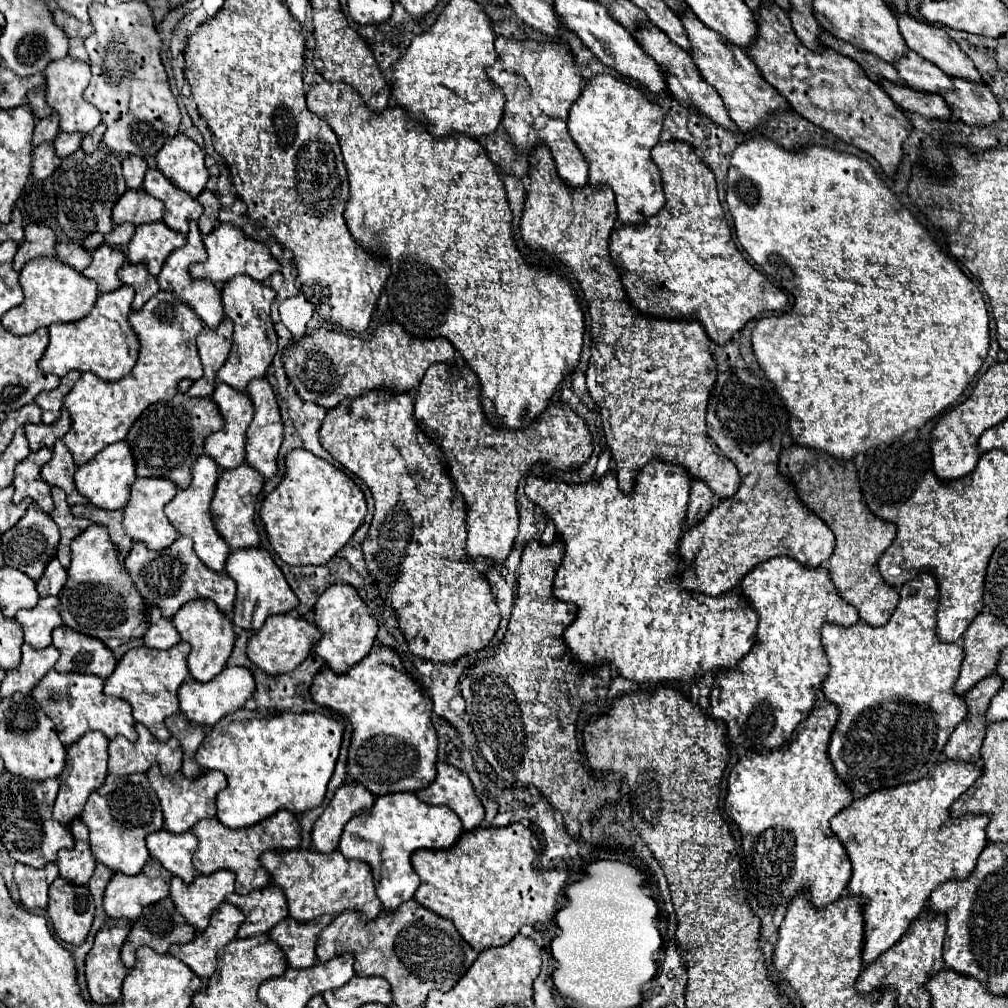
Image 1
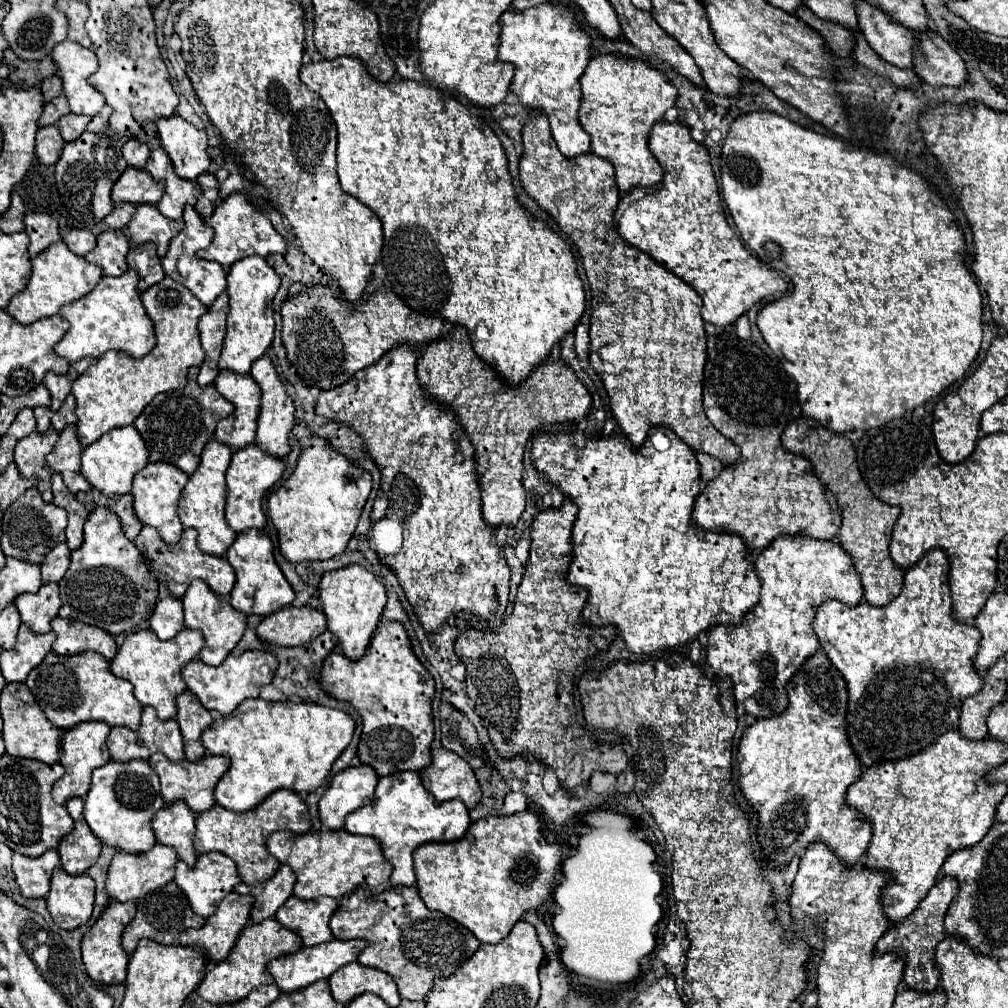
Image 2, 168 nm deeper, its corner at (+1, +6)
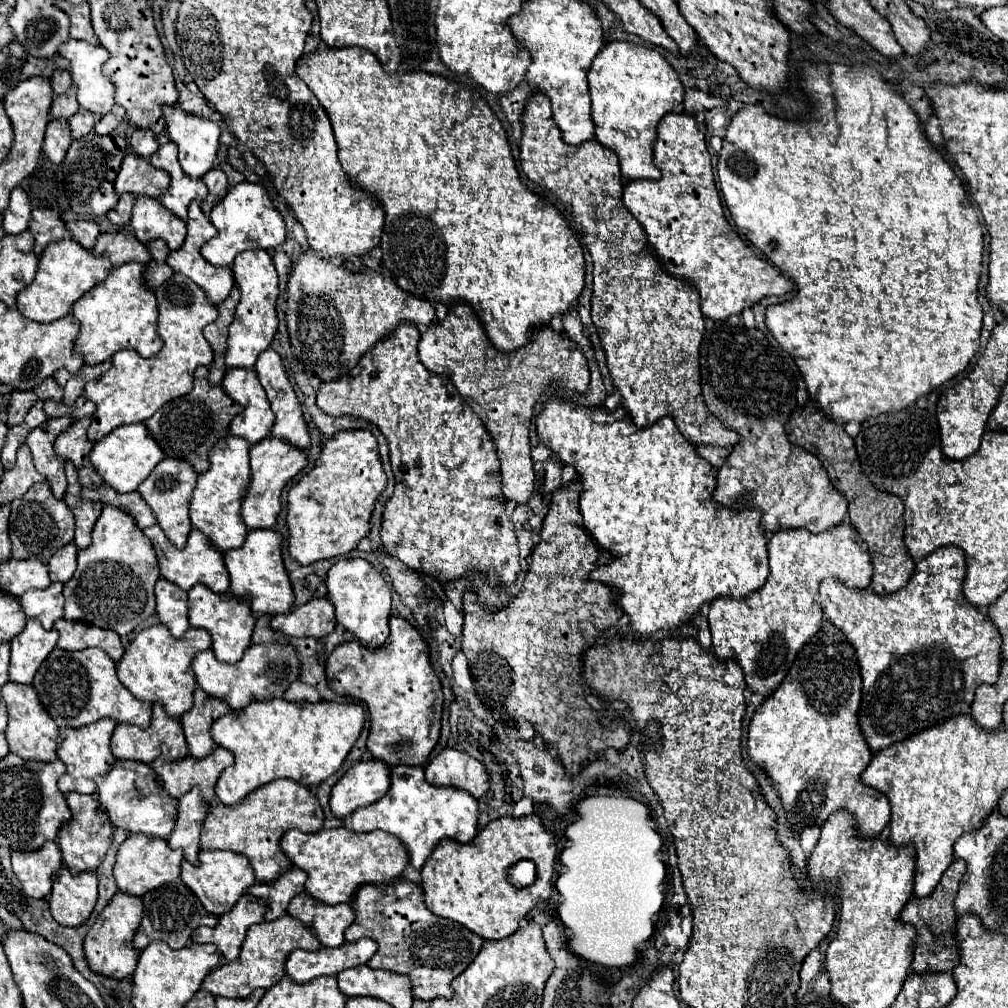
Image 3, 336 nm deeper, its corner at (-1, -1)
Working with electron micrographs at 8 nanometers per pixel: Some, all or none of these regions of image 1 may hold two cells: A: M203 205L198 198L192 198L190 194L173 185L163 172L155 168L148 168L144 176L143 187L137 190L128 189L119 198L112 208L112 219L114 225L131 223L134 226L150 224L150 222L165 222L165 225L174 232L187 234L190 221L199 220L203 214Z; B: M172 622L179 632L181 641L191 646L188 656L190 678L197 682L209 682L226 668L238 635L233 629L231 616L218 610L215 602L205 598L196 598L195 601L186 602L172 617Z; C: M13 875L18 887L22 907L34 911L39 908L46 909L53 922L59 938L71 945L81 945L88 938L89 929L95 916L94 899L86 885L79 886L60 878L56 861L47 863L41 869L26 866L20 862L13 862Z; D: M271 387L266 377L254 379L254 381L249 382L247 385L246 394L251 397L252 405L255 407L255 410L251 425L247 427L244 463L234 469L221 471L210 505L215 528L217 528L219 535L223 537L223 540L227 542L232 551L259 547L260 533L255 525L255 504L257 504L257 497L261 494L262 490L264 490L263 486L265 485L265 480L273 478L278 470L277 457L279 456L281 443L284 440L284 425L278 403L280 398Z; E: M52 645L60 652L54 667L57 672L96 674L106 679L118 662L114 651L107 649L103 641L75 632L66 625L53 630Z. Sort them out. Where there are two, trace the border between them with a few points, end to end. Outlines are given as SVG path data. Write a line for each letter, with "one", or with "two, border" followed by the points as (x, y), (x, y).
A: two, border (141, 189), (144, 189), (162, 202), (162, 220)
B: one
C: two, border (59, 877), (48, 886), (46, 908)
D: two, border (244, 463), (246, 462), (250, 465), (264, 480)
E: one

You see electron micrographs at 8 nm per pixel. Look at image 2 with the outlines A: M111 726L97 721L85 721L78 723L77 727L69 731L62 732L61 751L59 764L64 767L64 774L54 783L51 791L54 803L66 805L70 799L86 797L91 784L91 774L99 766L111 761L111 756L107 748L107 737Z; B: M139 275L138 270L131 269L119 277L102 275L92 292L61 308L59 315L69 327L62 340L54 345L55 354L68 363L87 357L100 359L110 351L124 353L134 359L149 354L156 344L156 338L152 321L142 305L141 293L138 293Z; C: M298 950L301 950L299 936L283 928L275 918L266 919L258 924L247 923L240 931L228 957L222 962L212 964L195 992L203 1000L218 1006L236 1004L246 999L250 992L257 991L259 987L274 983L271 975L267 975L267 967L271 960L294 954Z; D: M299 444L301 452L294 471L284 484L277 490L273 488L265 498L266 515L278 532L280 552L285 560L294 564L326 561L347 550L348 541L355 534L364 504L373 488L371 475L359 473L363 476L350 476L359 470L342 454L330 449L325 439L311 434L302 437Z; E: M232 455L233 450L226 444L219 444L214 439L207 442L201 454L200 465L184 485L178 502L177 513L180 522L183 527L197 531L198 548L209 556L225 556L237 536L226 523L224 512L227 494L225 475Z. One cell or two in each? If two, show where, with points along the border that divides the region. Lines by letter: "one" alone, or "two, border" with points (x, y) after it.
A: one
B: one
C: one
D: one
E: one

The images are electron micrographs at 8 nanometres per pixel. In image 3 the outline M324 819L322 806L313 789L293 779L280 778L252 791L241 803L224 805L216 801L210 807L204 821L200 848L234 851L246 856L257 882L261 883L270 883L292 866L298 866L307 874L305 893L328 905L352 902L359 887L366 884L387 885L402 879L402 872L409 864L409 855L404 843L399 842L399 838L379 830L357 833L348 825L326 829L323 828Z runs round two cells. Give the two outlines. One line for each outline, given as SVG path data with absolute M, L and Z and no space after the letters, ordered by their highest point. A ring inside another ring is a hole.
M280 778L263 785L235 805L213 804L204 821L201 850L221 849L234 851L247 857L257 882L270 883L286 873L292 866L290 858L282 850L282 836L295 828L304 833L320 831L324 824L324 812L313 789L290 778Z
M348 825L326 829L312 833L304 833L292 828L282 836L281 847L286 856L290 858L293 866L298 866L307 874L305 893L311 895L317 901L328 905L352 902L359 887L366 884L395 883L402 879L403 871L409 864L408 850L404 843L399 842L395 835L376 830L374 832L357 833Z

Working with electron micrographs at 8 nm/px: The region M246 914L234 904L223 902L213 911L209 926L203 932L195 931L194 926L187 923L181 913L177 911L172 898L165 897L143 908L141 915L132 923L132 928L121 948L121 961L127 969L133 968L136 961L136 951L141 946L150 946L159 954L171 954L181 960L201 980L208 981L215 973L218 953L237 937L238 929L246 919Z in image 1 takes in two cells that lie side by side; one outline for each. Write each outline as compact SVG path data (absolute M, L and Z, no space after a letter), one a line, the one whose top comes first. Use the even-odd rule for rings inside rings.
M165 897L159 902L154 902L143 908L141 915L132 923L132 928L121 948L121 961L127 969L133 968L136 961L136 951L141 946L150 946L152 950L159 954L167 954L170 946L191 942L198 932L194 926L187 923L181 913L177 911L172 898Z
M223 902L213 911L209 926L191 940L169 947L168 954L181 960L201 980L208 981L215 973L218 953L237 937L246 914L234 904Z

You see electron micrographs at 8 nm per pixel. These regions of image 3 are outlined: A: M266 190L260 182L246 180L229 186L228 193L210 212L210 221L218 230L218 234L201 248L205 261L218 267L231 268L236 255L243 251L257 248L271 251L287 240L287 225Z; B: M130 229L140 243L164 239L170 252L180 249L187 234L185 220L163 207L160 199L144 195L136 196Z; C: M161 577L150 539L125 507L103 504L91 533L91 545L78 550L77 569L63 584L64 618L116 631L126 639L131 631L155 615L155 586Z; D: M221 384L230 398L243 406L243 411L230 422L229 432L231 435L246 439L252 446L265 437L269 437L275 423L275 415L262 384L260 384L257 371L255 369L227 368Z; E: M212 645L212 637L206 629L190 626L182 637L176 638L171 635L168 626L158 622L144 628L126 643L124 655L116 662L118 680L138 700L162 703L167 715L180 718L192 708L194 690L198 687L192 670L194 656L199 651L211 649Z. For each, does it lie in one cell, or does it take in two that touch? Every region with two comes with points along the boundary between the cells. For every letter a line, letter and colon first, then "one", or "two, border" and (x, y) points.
A: one
B: one
C: one
D: one
E: one

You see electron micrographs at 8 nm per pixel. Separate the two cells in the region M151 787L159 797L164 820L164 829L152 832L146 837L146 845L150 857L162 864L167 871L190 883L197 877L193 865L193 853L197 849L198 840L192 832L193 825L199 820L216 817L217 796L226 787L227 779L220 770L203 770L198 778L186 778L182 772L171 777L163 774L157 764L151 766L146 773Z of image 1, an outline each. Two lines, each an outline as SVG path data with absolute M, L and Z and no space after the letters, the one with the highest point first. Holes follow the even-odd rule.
M157 764L151 766L146 773L151 787L159 797L164 820L164 829L172 834L182 834L192 830L193 825L199 820L216 817L217 796L219 791L226 787L227 779L220 770L203 770L198 778L186 778L182 772L177 772L171 777L163 774Z
M161 829L148 834L146 845L150 857L174 876L182 878L183 882L190 883L197 877L192 858L198 840L192 830L172 834L167 829Z

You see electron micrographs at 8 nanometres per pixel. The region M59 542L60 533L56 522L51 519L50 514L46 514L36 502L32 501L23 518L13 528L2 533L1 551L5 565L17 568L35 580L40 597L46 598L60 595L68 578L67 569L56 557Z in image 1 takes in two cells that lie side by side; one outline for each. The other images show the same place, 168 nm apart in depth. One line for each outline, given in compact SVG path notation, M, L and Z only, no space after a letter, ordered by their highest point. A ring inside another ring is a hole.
M32 501L23 518L13 528L2 533L1 551L6 566L17 568L37 581L44 574L47 563L56 558L59 542L60 533L56 522L51 519L50 514L46 514L36 502Z
M57 557L53 558L47 563L44 574L36 581L36 590L43 598L58 596L67 578L67 569L62 566Z

